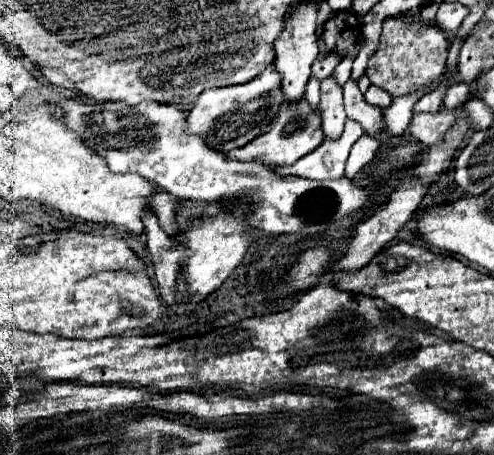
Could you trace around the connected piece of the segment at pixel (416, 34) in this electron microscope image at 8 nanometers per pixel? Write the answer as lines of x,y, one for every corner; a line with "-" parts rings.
386,18
378,48
368,62
366,75
372,85
384,88
394,98
428,88
440,78
440,74
444,74
450,44
452,40
442,30
436,30
436,24

